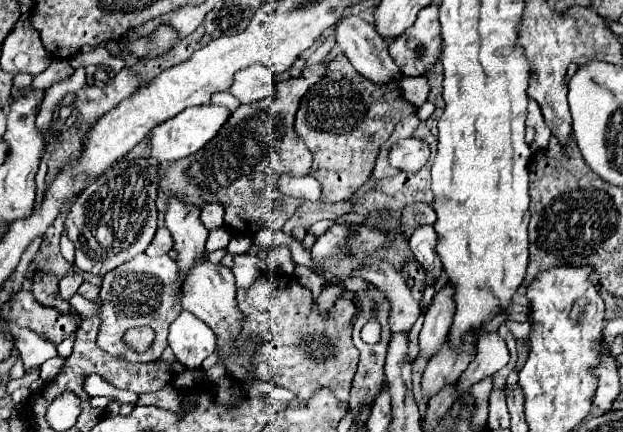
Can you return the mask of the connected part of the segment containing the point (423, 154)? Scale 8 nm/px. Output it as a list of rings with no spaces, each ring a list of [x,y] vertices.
[[[401,139],[389,149],[389,163],[401,171],[417,173],[429,159],[429,147],[419,139]]]

